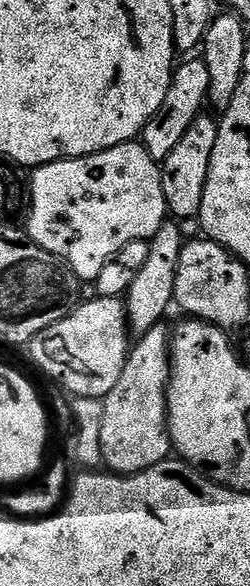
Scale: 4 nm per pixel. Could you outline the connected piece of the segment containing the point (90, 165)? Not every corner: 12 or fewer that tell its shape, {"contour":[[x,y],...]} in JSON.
{"contour":[[140,142],[41,164],[28,236],[81,282],[170,216]]}

